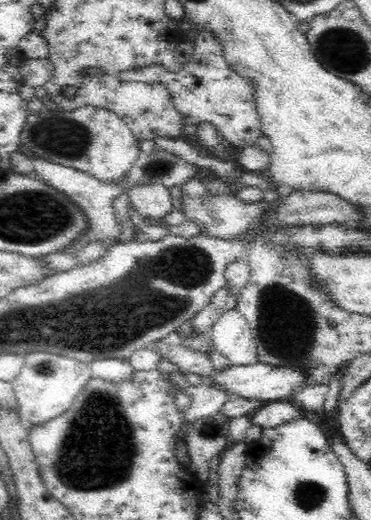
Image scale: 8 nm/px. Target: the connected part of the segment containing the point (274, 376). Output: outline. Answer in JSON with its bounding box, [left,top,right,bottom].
[208,363,307,401]

